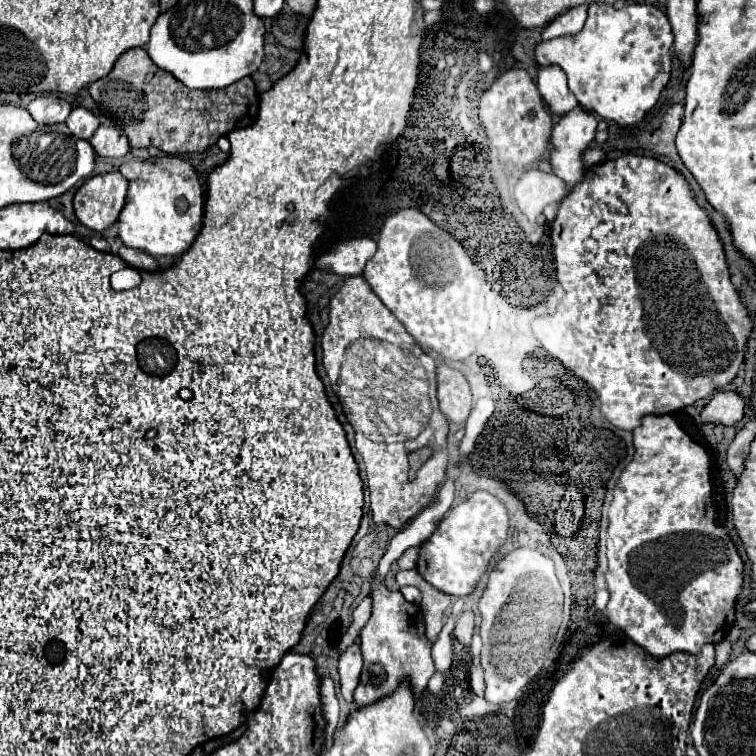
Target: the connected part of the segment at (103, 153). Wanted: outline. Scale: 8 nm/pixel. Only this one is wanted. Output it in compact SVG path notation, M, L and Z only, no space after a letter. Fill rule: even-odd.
M98 127L90 143L100 157L124 157L130 151L128 137L114 127Z

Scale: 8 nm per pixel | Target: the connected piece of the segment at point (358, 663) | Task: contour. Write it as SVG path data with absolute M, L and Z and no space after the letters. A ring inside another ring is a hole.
M352 643L342 655L340 655L340 665L338 665L338 673L340 673L340 693L342 697L352 703L352 693L358 685L358 677L360 677L360 669L362 669L362 653L360 653L360 645Z

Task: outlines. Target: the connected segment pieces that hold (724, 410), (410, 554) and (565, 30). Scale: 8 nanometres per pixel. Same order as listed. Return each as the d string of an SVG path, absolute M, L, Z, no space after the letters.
M718 391L702 409L700 419L704 423L736 425L744 417L744 401L734 391Z
M418 547L416 549L408 549L398 559L398 567L400 569L414 569L416 567L416 559L418 559Z
M580 5L574 7L572 11L566 11L566 15L556 17L542 33L544 41L556 39L556 37L564 37L564 35L578 35L586 23L586 9L588 5Z

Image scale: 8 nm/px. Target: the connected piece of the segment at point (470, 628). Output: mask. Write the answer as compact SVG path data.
M464 611L458 621L456 621L456 629L454 635L462 645L470 645L472 641L472 633L474 633L474 613L472 611Z

